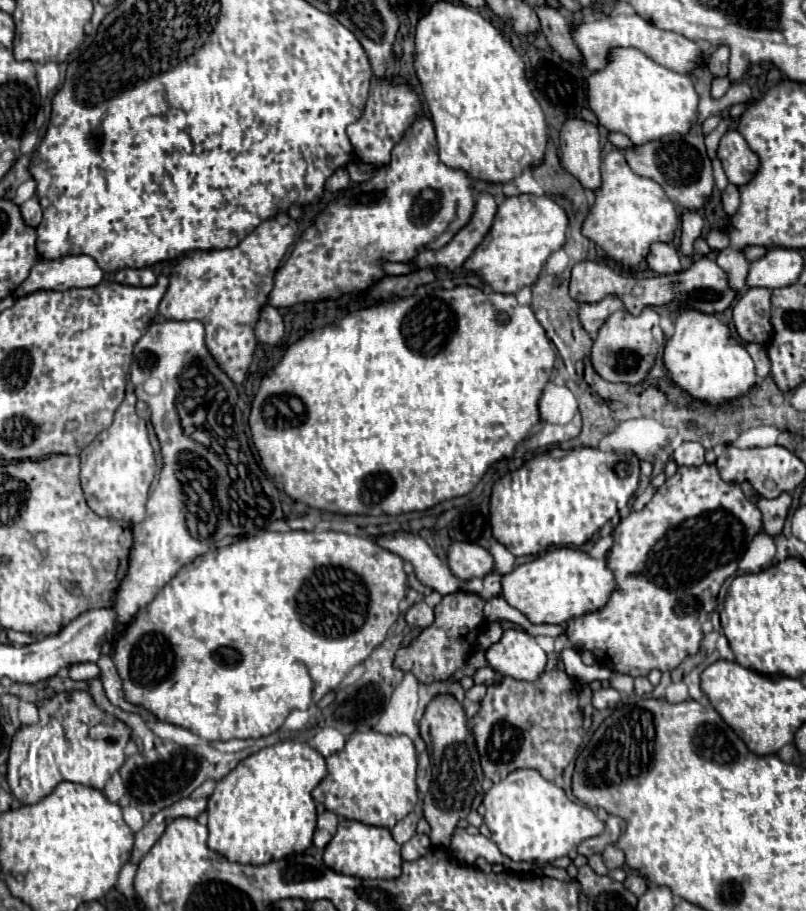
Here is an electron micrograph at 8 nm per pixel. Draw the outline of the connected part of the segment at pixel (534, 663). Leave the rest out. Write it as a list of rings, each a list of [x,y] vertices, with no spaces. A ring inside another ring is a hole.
[[[508,629],[498,643],[486,649],[486,661],[498,675],[532,681],[544,671],[546,653],[526,631]]]

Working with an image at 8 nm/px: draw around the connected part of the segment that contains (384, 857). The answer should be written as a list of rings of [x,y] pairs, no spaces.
[[[340,819],[338,833],[324,849],[324,863],[326,867],[342,875],[352,875],[360,879],[396,879],[400,877],[402,857],[400,857],[400,845],[392,839],[386,827],[374,827],[374,825],[364,825],[360,821]]]

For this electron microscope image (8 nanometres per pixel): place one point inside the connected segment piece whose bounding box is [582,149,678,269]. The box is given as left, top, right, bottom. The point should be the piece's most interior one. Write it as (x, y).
(631, 212)

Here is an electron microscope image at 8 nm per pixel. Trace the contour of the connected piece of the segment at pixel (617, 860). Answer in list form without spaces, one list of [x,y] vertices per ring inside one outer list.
[[[608,845],[604,849],[602,857],[604,857],[604,863],[606,863],[608,871],[612,871],[616,867],[624,867],[624,853],[618,847],[614,847],[614,845]]]

